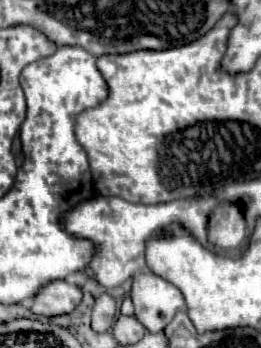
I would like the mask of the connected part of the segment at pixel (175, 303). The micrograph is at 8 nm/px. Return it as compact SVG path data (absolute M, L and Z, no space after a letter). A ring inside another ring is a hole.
M154 272L136 274L130 296L136 310L134 314L148 332L164 330L174 314L186 308L182 292Z

